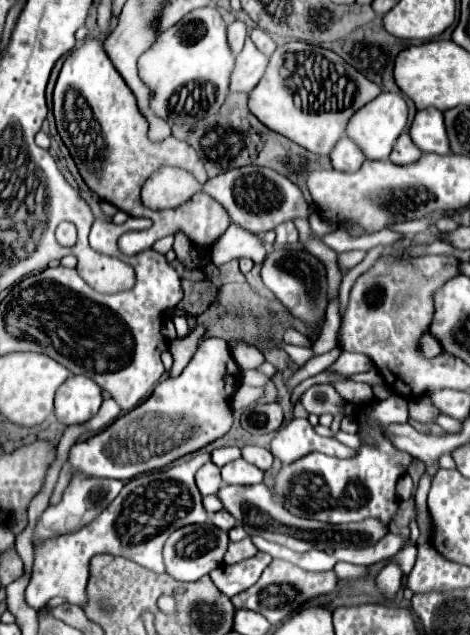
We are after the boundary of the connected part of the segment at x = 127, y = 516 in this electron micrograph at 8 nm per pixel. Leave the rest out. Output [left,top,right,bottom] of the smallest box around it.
[27,454,209,608]

